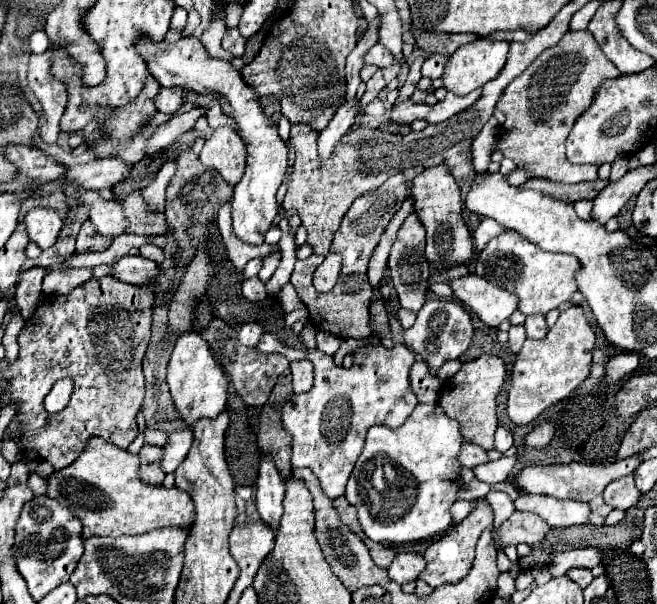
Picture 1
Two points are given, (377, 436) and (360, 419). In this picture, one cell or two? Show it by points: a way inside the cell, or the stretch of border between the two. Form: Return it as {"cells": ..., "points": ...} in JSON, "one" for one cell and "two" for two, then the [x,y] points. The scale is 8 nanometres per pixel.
{"cells":"two","points":[[348,482],[357,458],[359,458],[363,451],[367,432],[373,426],[379,424],[384,424],[389,428],[399,428],[413,413],[418,403]]}

